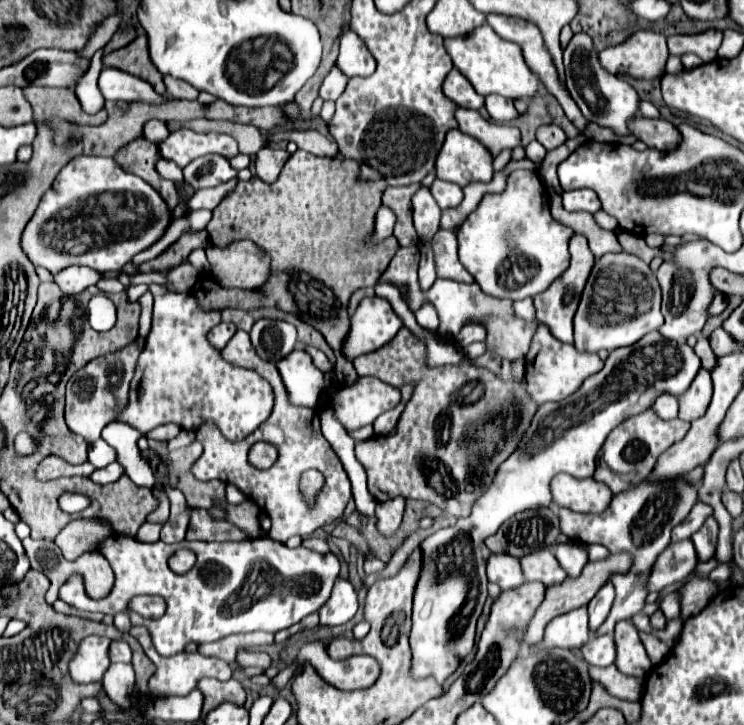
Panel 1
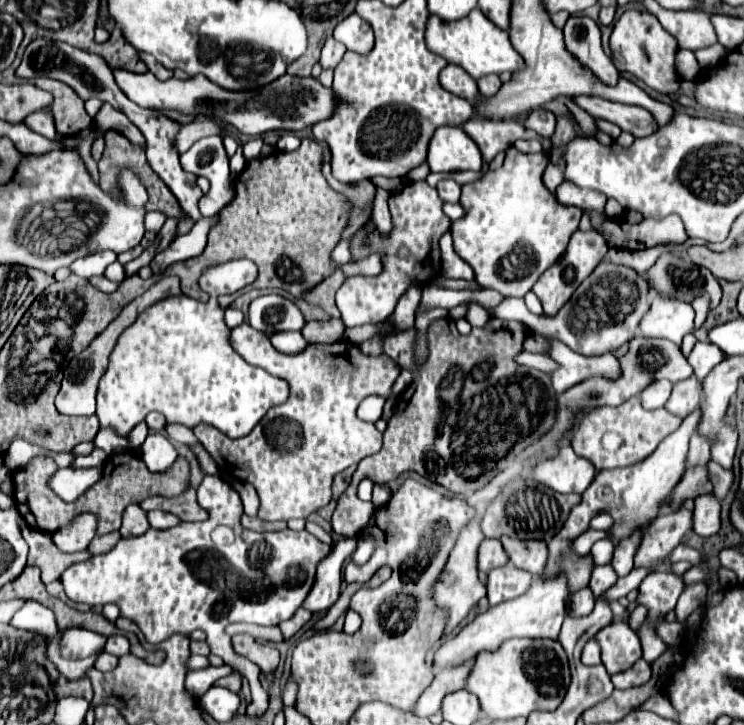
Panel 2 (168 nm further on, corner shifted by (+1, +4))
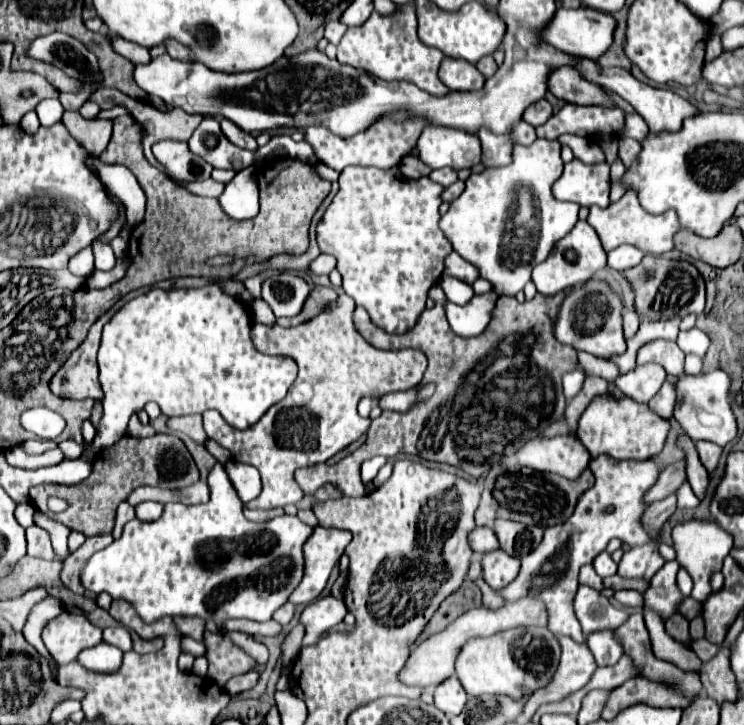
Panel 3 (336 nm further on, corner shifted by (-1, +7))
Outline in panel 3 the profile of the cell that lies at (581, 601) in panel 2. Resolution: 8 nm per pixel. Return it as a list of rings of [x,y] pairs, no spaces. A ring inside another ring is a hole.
[[[586,565],[586,567],[580,569],[580,583],[582,585],[592,585],[592,587],[604,587],[602,579],[596,575],[592,565]]]

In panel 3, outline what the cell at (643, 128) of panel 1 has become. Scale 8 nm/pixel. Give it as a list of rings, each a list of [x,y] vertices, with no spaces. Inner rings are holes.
[[[556,69],[556,73],[552,73],[552,77],[548,79],[550,83],[550,93],[554,93],[554,97],[566,101],[566,103],[574,103],[574,105],[600,105],[600,107],[616,107],[614,99],[610,95],[606,95],[604,89],[600,89],[598,85],[592,85],[588,81],[584,81],[584,77],[580,77],[580,73],[576,73],[576,69]]]

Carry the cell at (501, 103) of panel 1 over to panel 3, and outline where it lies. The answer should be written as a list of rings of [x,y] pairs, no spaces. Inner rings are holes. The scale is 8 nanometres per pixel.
[[[492,57],[480,59],[480,63],[476,63],[476,67],[478,67],[478,71],[480,71],[486,79],[490,79],[490,77],[498,71],[498,65],[496,65],[496,61],[494,61]]]

